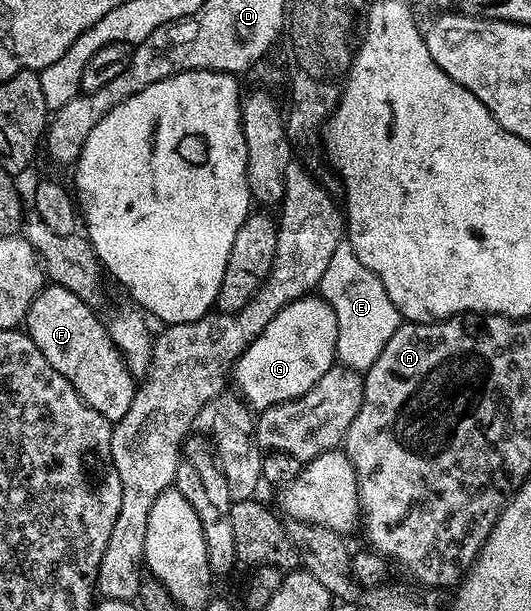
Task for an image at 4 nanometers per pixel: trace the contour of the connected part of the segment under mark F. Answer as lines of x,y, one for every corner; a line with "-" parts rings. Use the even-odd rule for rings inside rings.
54,285
44,286
42,291
29,305
25,330
31,340
45,353
45,361
57,369
77,389
77,393
101,417
111,424
119,422
125,413
129,413
129,405
133,405
136,376
127,368
123,355
111,340
111,332
98,319
96,312
77,293
69,293
69,289

